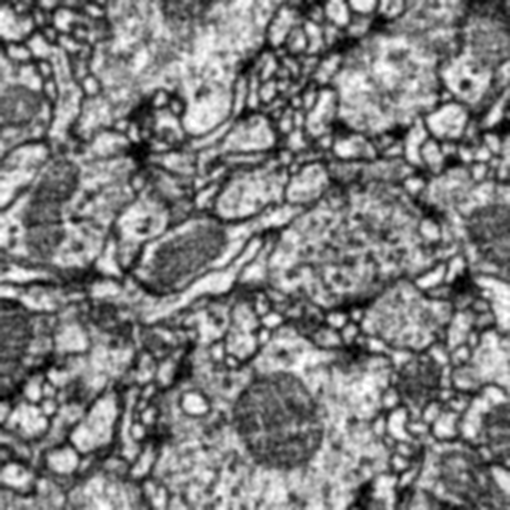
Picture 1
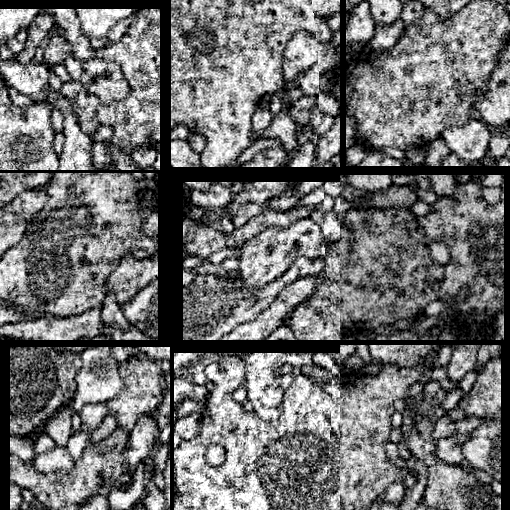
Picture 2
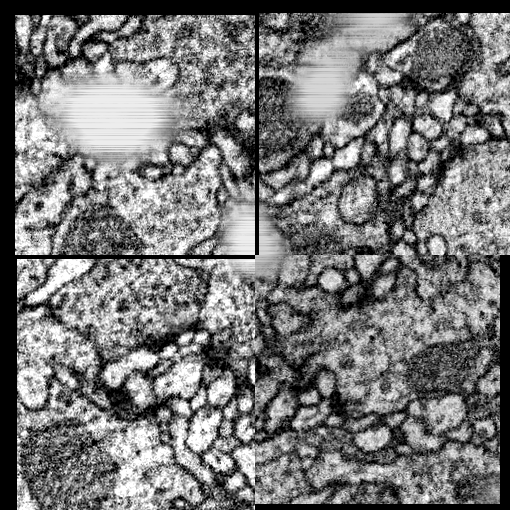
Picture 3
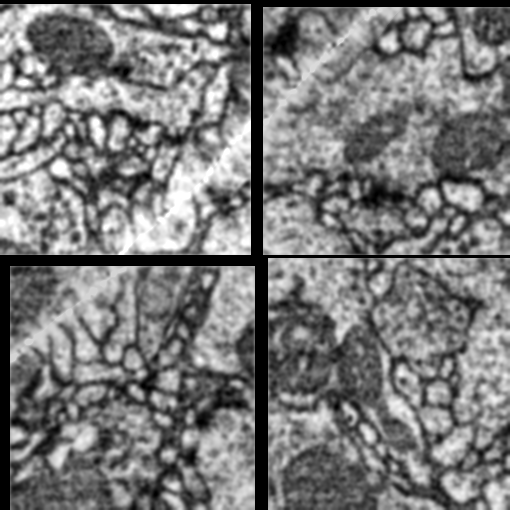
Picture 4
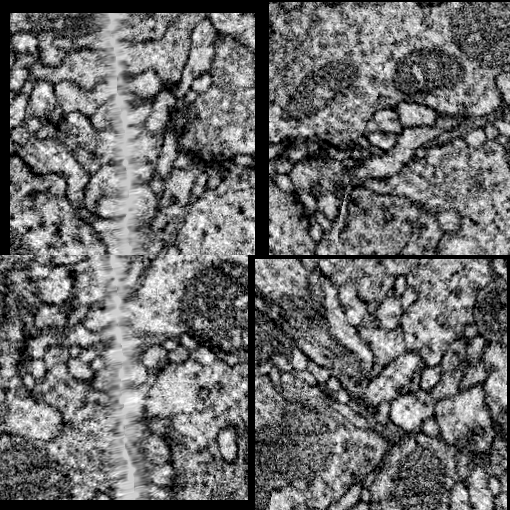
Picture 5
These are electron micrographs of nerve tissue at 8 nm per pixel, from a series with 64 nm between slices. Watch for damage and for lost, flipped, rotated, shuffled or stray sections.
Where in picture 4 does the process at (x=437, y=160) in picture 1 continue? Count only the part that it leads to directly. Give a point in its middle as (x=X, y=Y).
(x=431, y=198)

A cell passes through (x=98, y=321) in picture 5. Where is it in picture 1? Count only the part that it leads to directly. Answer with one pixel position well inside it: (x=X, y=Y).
(x=108, y=265)

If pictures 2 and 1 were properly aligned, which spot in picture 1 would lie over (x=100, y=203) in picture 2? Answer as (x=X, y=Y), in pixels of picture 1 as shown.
(x=96, y=163)

